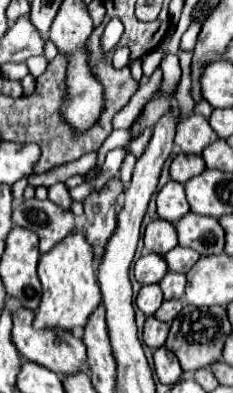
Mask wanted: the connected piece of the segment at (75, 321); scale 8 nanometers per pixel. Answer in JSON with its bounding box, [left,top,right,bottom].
[33,232,101,330]

